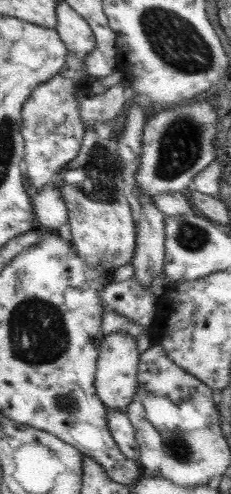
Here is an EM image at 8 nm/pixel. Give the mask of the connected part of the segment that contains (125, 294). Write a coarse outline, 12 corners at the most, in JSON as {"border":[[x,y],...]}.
{"border":[[137,280],[99,292],[104,311],[142,327],[155,321],[158,297]]}

